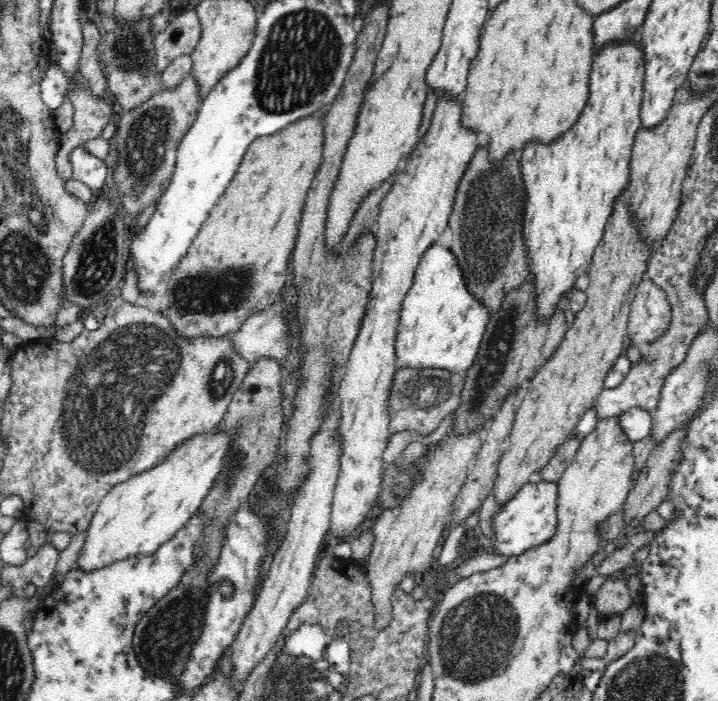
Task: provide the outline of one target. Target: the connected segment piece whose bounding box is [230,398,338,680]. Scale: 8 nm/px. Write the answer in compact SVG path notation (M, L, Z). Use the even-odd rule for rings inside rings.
M334 398L334 411L329 412L325 431L318 436L317 447L313 448L313 472L309 476L304 490L297 496L297 503L291 508L292 513L285 524L282 546L275 550L273 567L270 567L270 578L262 587L262 592L254 600L251 609L246 613L240 630L231 644L233 661L239 678L246 680L252 666L264 658L274 640L280 636L290 614L309 593L310 580L316 562L320 557L322 539L326 536L331 512L331 489L334 488L335 448L332 447L334 428L338 424L337 398Z

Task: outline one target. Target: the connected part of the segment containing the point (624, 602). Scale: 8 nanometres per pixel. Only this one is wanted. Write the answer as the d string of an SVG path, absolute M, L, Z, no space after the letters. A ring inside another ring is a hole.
M630 562L621 568L614 576L607 576L606 580L600 584L596 595L591 596L591 605L594 605L600 620L613 617L623 613L633 602L630 596L632 589L628 587L628 581L633 580L635 575L641 576L641 570L636 574L630 568Z

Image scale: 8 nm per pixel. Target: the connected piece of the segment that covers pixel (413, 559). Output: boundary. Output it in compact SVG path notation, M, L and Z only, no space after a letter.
M483 435L468 439L450 440L437 455L430 455L425 479L414 487L411 495L398 508L377 512L372 521L372 550L366 565L360 567L370 587L370 600L374 607L374 630L389 628L392 622L392 596L406 576L415 576L430 568L434 548L445 537L445 525L450 508L467 478L466 468L483 444Z

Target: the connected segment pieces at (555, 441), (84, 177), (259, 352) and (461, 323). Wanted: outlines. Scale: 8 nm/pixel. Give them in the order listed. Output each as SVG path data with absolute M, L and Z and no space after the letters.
M618 198L618 204L614 207L614 212L610 215L609 223L606 225L605 233L602 239L602 242L597 246L597 250L594 251L593 261L590 263L588 268L588 276L589 276L589 286L585 290L587 295L586 303L583 308L574 314L574 322L567 326L567 330L562 340L562 344L560 347L556 349L556 352L553 354L553 358L548 360L548 364L542 368L542 372L536 376L535 380L530 383L530 395L525 396L520 407L517 408L514 412L514 416L512 418L511 430L509 436L507 437L507 444L500 452L498 456L498 462L496 462L496 468L494 472L494 480L492 480L492 485L490 490L490 494L494 496L494 500L496 500L497 506L495 510L500 512L501 508L516 496L516 493L524 486L526 483L530 483L534 478L537 478L537 475L540 471L551 461L553 454L557 451L558 446L568 441L570 438L576 435L576 426L578 426L578 422L582 420L582 416L584 413L594 407L595 400L599 398L601 392L604 391L605 382L608 375L608 372L613 368L615 361L619 358L620 354L624 352L624 340L626 340L627 336L627 316L629 314L629 309L631 306L632 300L634 300L635 292L637 291L638 281L640 281L646 273L646 264L645 260L643 260L643 248L641 244L638 242L638 235L635 234L634 227L630 226L630 217L627 214L627 201L622 198Z
M81 146L70 151L68 160L72 164L74 179L84 182L92 191L99 192L106 178L105 161Z
M278 301L270 312L257 313L246 320L236 333L228 336L230 350L248 364L267 353L276 356L278 361L287 356L288 329L281 311L285 305L285 302Z
M433 244L421 258L413 285L402 304L395 341L398 370L447 369L463 374L474 365L488 324L489 316L468 293L452 251Z

